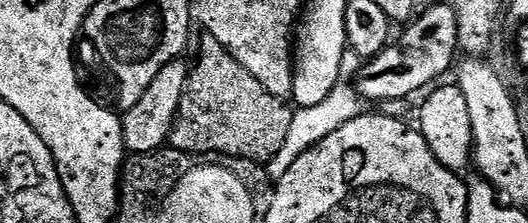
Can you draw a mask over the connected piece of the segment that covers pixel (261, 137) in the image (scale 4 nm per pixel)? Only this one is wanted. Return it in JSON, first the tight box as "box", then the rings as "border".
{"box":[169,32,295,165],"border":[[[202,32],[198,40],[198,53],[194,56],[194,64],[189,65],[190,77],[186,79],[186,89],[182,95],[182,102],[178,117],[174,120],[174,128],[170,132],[169,147],[190,153],[194,158],[210,158],[215,152],[218,156],[235,160],[254,160],[258,164],[267,165],[276,158],[287,141],[291,129],[295,109],[283,97],[268,94],[236,58],[212,34]]]}

